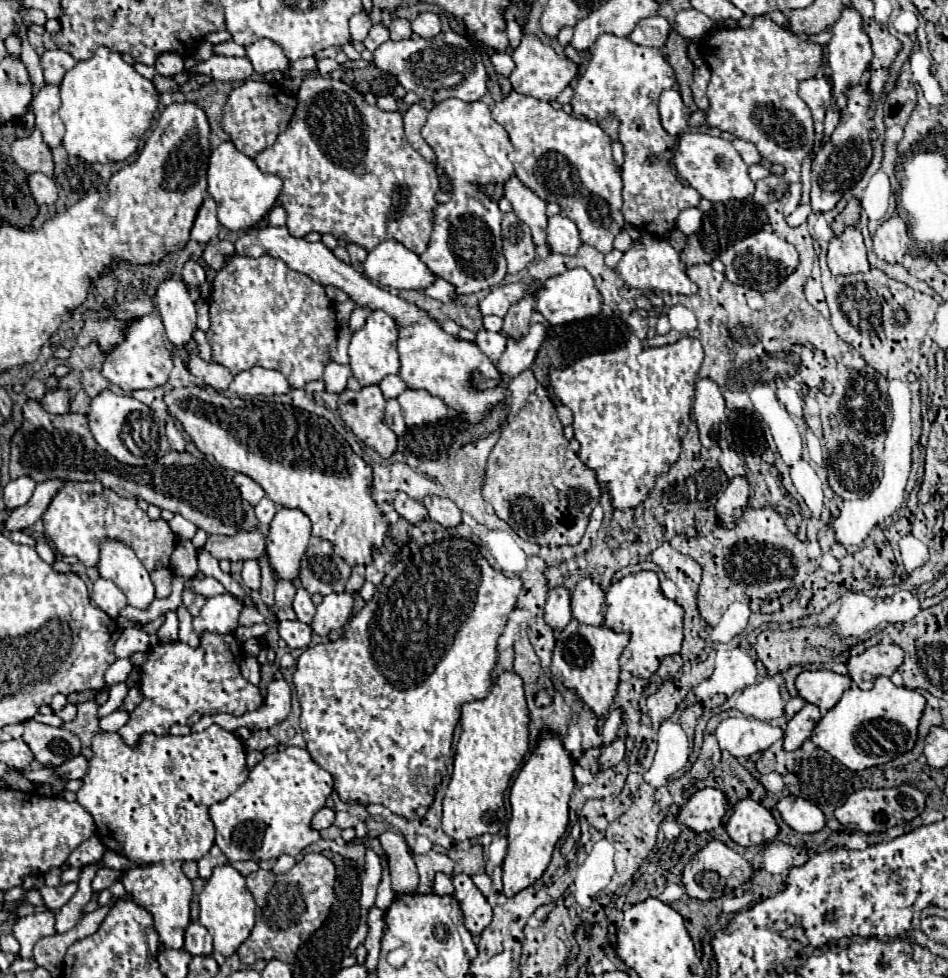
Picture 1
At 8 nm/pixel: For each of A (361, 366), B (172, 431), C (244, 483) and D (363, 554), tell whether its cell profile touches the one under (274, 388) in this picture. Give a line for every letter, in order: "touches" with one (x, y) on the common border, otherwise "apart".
A: apart
B: apart
C: apart
D: touches (244, 397)

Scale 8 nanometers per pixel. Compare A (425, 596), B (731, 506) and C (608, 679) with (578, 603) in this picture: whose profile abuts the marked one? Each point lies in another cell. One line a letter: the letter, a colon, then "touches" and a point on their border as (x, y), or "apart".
A: apart
B: apart
C: touches (585, 623)

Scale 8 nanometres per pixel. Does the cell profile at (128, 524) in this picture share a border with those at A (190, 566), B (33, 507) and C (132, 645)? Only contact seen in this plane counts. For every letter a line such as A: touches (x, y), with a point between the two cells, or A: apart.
A: touches (171, 554)
B: touches (51, 499)
C: apart

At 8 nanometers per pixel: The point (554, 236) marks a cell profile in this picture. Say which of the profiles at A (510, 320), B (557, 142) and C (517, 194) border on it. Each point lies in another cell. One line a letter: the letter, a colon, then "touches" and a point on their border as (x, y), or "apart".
A: apart
B: touches (575, 224)
C: touches (546, 231)

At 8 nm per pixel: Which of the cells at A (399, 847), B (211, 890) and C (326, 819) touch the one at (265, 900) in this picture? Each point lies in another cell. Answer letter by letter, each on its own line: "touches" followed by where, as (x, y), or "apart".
A: apart
B: touches (254, 914)
C: apart

